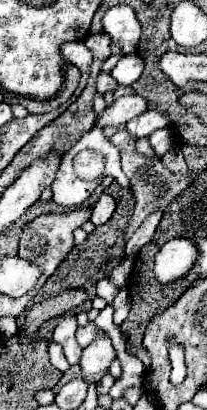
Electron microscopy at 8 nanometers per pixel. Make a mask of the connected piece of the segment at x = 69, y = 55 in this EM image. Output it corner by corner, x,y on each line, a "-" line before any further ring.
70,41
70,43
64,43
60,47
60,55
62,55
62,59
66,59
68,63
72,63
72,65
76,65
80,69
80,83
78,83
76,93
72,95
72,101
74,101
80,95
80,91
84,89
84,85
86,85
88,69
90,69
90,63
92,63
92,53
86,49
84,41

